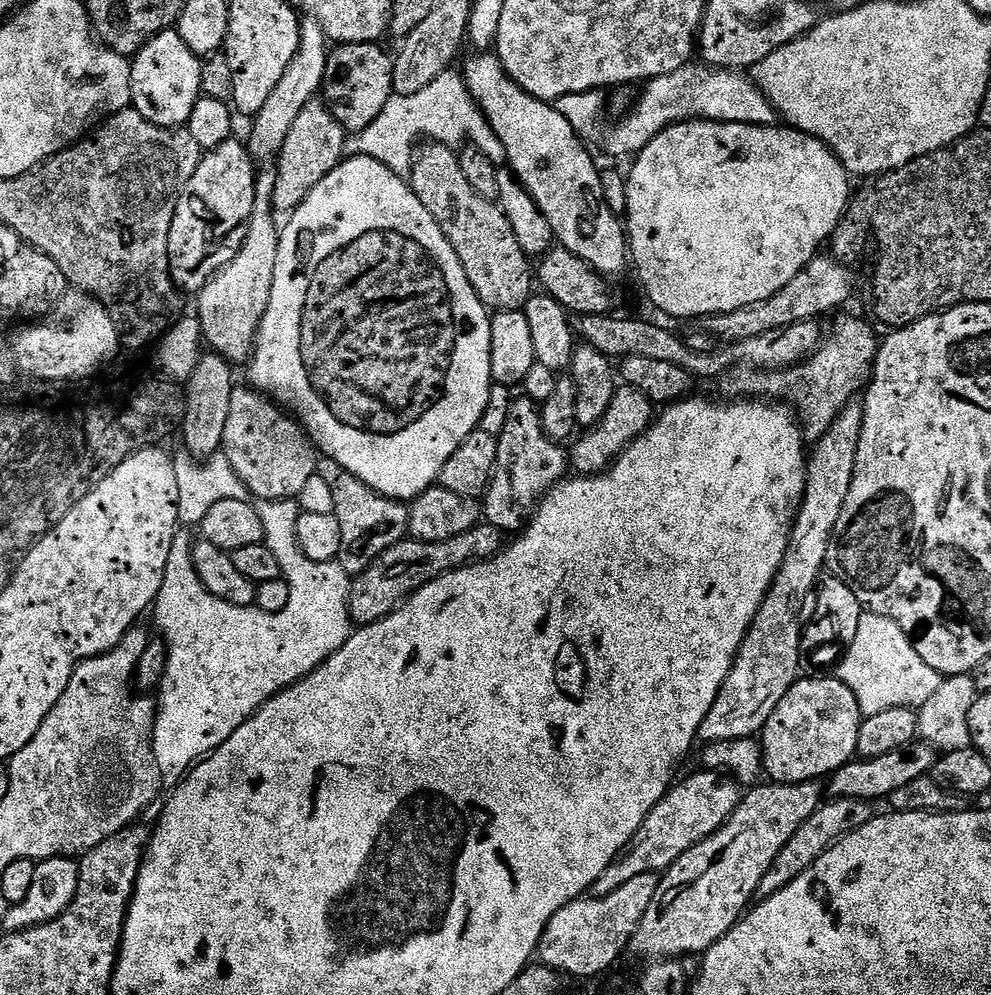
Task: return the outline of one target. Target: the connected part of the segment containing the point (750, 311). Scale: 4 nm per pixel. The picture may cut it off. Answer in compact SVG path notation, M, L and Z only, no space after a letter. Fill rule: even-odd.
M817 254L802 271L794 274L794 279L774 298L766 302L753 302L751 306L742 306L722 314L701 316L695 321L697 332L714 334L717 342L737 344L746 338L758 338L758 334L770 334L770 330L782 330L786 326L801 324L807 320L819 321L827 312L835 313L852 296L852 276L848 273L849 265L828 254Z

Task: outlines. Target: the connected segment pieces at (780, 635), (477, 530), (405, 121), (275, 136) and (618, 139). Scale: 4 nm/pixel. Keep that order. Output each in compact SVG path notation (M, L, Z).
M859 399L849 400L834 422L815 441L810 448L808 473L804 497L796 510L796 519L792 521L792 533L788 539L788 549L784 555L778 574L772 579L772 585L766 597L760 603L758 614L752 623L752 629L746 634L742 646L738 650L736 660L732 664L730 674L718 690L718 698L714 698L714 706L710 706L710 714L702 718L699 739L705 745L726 742L727 740L747 740L763 733L764 723L774 714L778 702L786 698L786 694L801 679L800 664L800 633L802 631L802 616L800 607L809 603L814 589L826 568L830 538L834 534L834 526L838 526L838 514L842 514L842 506L846 506L846 494L850 494L850 482L854 482L854 462L858 458L858 438L862 438L862 422L864 421L864 406Z
M487 522L466 530L466 534L458 534L458 538L450 538L446 542L426 542L405 538L398 541L390 550L386 550L370 567L355 577L348 599L348 613L353 625L363 626L385 620L388 615L412 593L417 592L423 584L437 580L446 572L463 568L477 558L495 556L502 547L502 533L499 528Z
M444 71L416 94L392 95L386 102L382 114L378 114L378 118L374 118L374 122L370 122L366 130L351 137L351 151L382 162L395 176L402 177L407 177L411 173L414 153L423 140L449 146L469 144L480 150L490 162L497 166L503 165L508 155L498 134L472 99L471 92L464 85L463 75L459 71L454 71Z
M311 18L305 19L300 25L300 45L290 66L286 66L286 74L282 74L282 82L274 86L274 94L266 98L266 106L262 106L262 110L251 121L252 133L246 136L246 143L253 161L261 162L260 160L268 160L271 156L272 159L279 157L286 142L286 134L290 134L290 126L294 126L294 118L298 118L302 106L317 99L316 91L325 87L329 51L330 41L320 23Z
M690 62L670 74L647 81L643 88L644 93L641 94L640 101L637 104L635 101L631 105L630 111L624 114L629 114L629 116L622 117L617 124L612 124L609 128L600 128L600 123L604 120L604 104L606 108L606 100L600 97L603 95L599 91L579 92L578 94L564 96L561 100L555 101L554 107L566 117L570 122L570 126L574 126L577 136L581 138L597 136L600 139L601 146L610 155L628 156L627 158L635 157L655 136L673 124L699 118L701 120L718 120L721 124L767 124L770 126L776 120L775 108L765 97L764 91L757 86L756 81L752 79L751 75L745 74L740 70L713 70L703 63Z

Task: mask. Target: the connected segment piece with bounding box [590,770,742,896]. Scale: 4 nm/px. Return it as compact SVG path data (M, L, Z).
M699 770L684 781L673 783L668 792L650 810L642 826L632 836L632 841L612 859L612 864L602 870L598 882L590 892L594 896L605 896L620 892L638 874L663 873L686 850L712 836L734 814L742 799L742 788L733 777L719 770Z

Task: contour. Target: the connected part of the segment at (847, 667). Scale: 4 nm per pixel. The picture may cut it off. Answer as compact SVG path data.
M865 611L858 622L858 634L854 634L854 642L848 645L838 661L838 679L854 694L860 707L861 717L882 714L882 710L894 708L914 708L919 710L938 690L942 679L938 670L930 670L922 658L918 658L918 650L914 650L912 640L890 618Z

